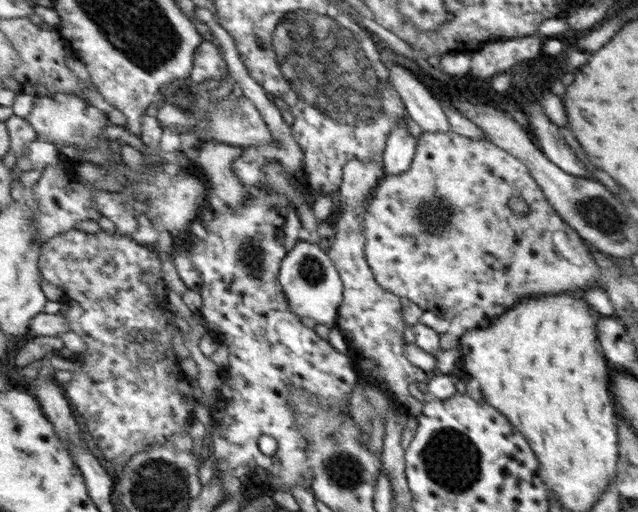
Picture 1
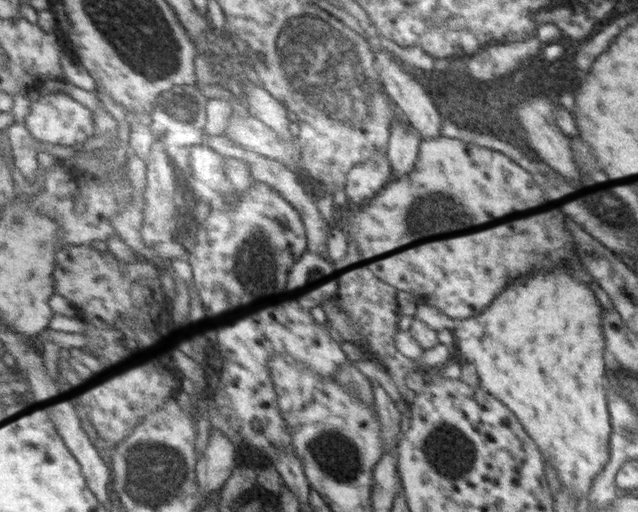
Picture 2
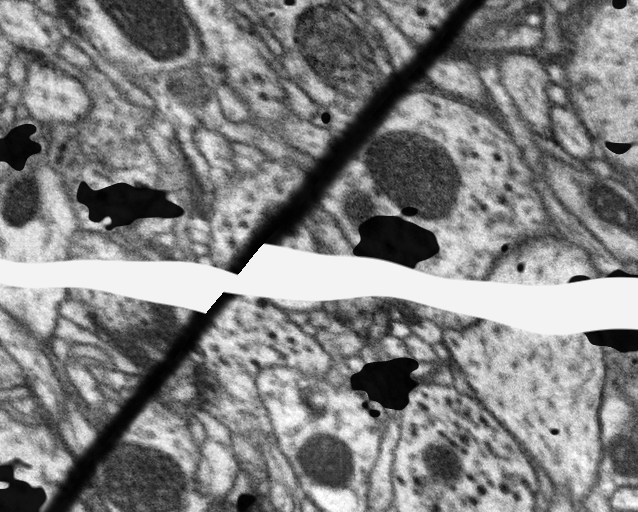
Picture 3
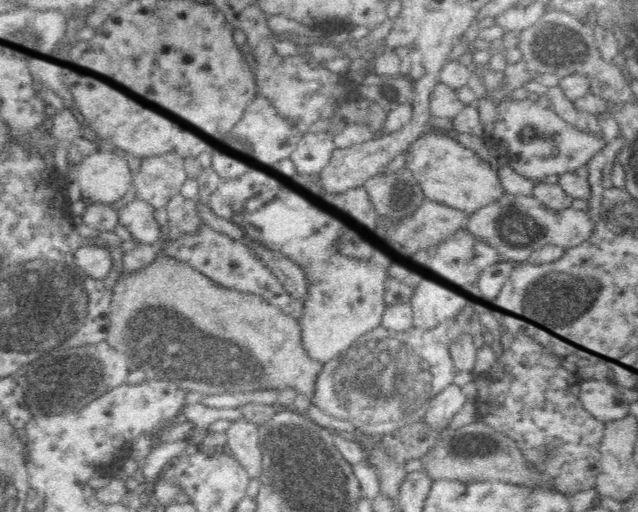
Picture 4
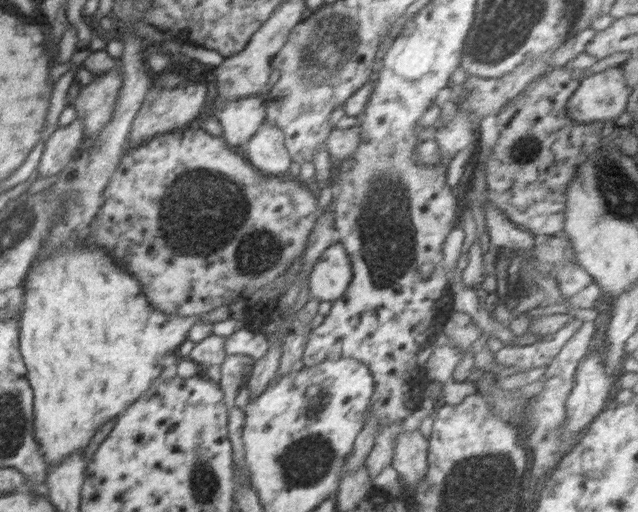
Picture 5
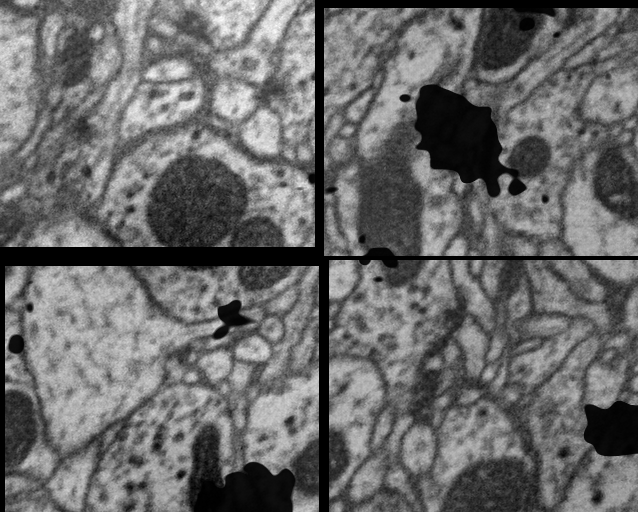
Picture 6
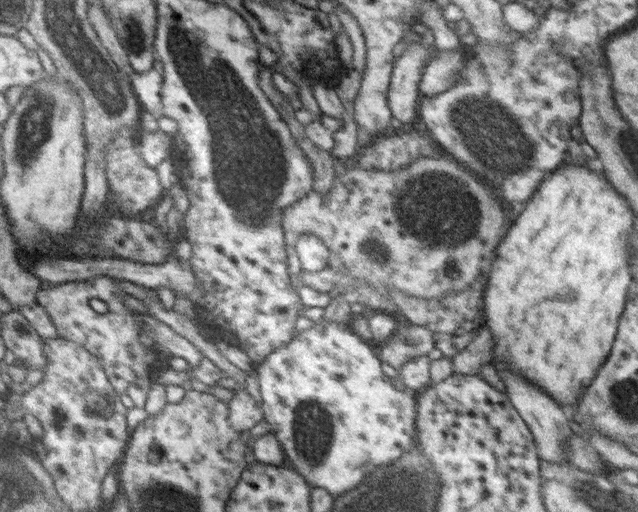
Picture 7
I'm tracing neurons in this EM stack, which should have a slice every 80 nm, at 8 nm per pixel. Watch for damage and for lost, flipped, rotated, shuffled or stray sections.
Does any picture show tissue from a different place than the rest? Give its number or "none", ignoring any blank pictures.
4

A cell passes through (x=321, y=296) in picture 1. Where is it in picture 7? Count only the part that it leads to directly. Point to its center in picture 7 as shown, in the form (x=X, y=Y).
(x=315, y=256)

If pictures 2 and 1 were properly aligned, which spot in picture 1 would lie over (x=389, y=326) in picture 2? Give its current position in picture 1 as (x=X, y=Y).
(x=392, y=334)

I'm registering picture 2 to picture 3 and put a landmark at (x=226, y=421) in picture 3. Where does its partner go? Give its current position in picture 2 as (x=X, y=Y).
(x=228, y=407)

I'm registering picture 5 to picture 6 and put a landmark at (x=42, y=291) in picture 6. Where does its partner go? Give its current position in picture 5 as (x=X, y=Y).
(x=37, y=282)

